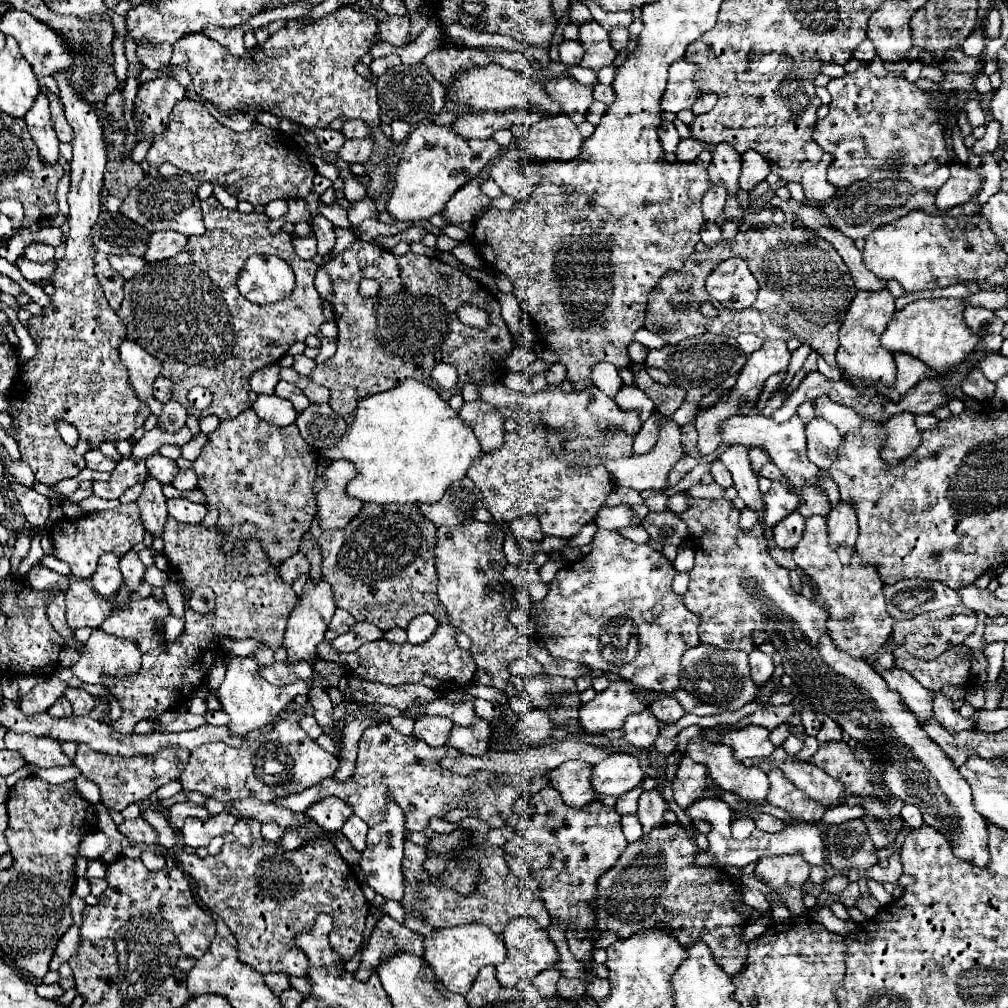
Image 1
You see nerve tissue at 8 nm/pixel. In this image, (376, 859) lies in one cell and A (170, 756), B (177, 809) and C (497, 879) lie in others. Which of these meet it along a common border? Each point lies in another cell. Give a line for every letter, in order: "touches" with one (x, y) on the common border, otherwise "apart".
A: apart
B: apart
C: touches (401, 872)

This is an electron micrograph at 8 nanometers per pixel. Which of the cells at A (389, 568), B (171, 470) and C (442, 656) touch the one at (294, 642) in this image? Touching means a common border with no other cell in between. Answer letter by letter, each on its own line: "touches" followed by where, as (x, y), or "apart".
A: touches (332, 590)
B: apart
C: touches (316, 646)

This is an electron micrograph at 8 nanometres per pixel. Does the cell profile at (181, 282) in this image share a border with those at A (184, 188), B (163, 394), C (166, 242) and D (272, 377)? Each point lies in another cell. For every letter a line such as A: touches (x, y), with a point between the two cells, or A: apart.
A: touches (203, 224)
B: touches (171, 384)
C: touches (172, 256)
D: touches (259, 369)

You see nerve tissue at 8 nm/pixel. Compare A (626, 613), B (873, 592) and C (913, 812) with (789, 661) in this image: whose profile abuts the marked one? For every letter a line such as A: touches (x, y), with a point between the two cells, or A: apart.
A: touches (694, 613)
B: touches (834, 642)
C: touches (918, 809)

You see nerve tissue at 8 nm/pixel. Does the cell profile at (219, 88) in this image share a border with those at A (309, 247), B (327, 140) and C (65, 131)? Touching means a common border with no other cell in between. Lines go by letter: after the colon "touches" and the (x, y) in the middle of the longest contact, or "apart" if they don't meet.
A: apart
B: touches (319, 128)
C: apart

